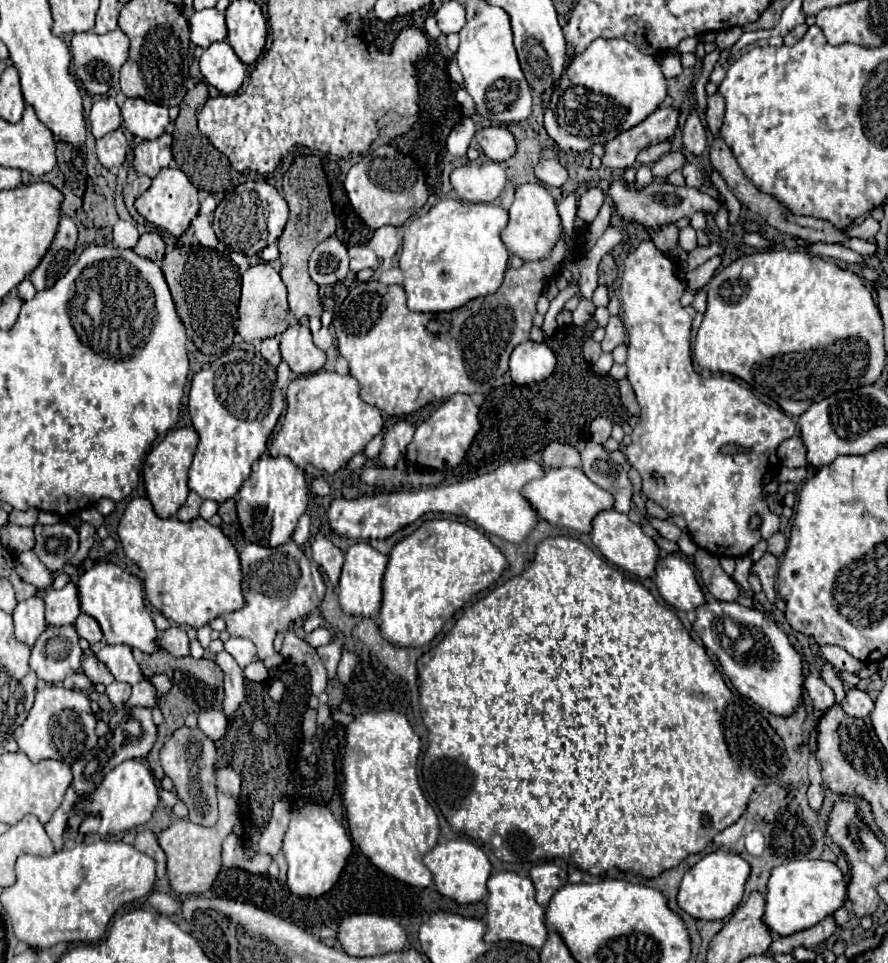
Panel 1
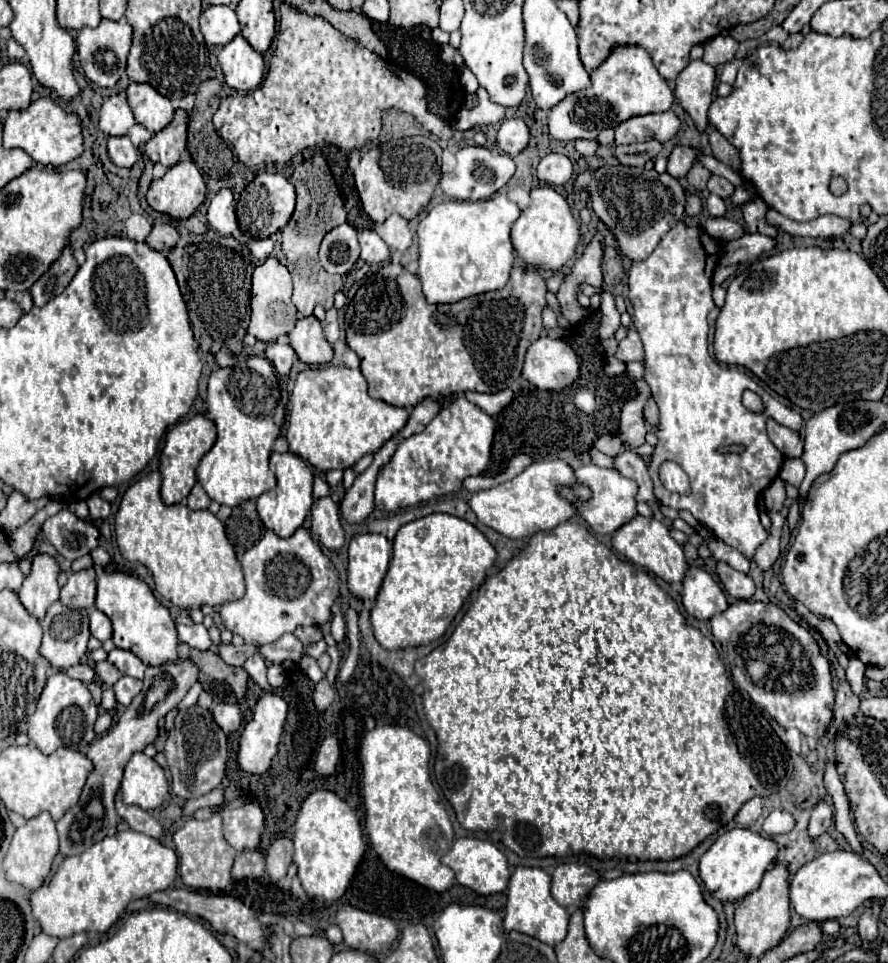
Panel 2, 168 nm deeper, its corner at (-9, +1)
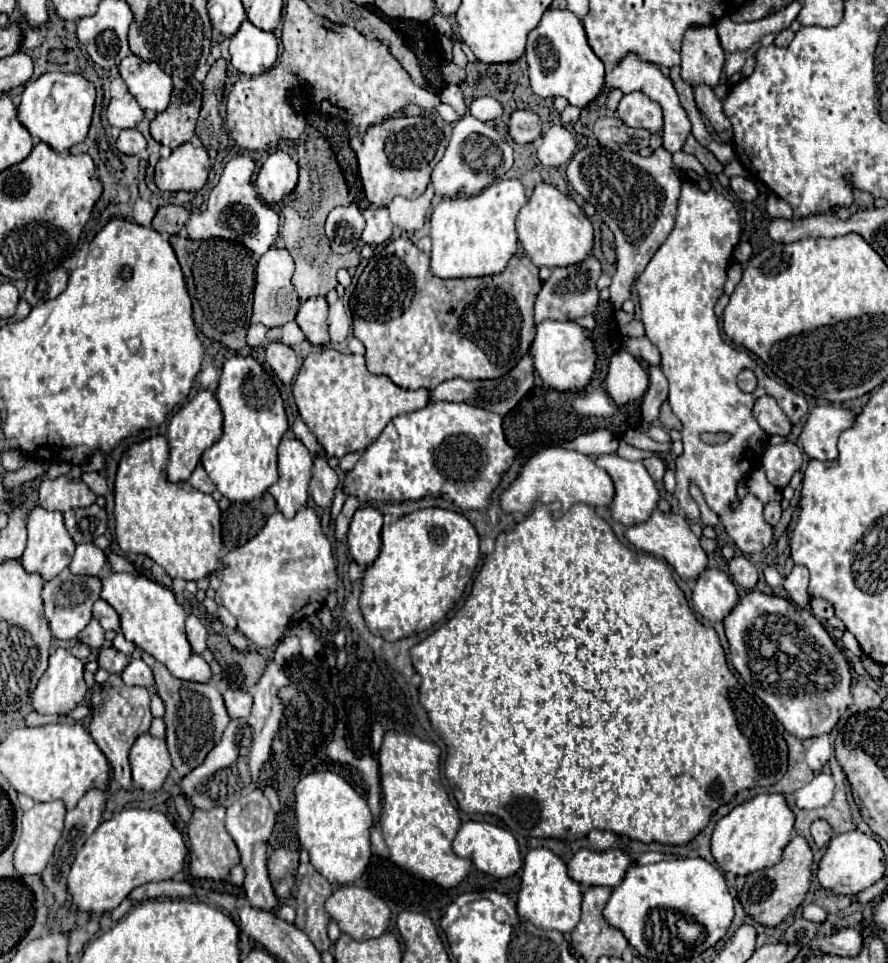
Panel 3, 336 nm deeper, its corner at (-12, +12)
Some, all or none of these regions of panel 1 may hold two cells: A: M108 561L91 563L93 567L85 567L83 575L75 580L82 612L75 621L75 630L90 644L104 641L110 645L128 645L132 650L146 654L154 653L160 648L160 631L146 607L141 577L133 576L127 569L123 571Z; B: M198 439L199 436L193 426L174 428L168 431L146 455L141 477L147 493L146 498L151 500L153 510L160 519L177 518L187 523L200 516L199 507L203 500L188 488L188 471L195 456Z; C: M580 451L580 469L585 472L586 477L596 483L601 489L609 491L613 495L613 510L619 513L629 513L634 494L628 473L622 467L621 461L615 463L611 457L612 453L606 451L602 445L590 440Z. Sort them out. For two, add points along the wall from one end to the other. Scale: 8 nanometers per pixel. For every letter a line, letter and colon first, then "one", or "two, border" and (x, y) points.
A: two, border (82, 612), (88, 614), (98, 624), (103, 640)
B: two, border (190, 491), (184, 503), (173, 515), (174, 517)
C: one

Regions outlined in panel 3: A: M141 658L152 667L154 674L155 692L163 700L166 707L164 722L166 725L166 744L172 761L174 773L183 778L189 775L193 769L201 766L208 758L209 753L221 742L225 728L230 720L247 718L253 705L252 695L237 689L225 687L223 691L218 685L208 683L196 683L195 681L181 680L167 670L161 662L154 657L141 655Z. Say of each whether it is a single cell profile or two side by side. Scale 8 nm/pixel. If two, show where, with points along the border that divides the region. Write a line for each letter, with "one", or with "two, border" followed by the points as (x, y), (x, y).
A: two, border (222, 691), (223, 706), (230, 719)

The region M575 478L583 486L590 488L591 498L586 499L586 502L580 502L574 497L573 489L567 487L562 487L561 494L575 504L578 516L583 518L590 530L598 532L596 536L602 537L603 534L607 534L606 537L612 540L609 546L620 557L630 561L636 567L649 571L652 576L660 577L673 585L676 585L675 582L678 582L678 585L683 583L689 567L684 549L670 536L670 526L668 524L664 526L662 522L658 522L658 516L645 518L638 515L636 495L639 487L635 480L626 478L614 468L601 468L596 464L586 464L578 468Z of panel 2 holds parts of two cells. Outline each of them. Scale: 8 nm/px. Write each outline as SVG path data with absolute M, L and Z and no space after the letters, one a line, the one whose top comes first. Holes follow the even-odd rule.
M586 464L586 466L578 468L575 478L583 486L590 488L591 498L586 499L586 502L580 502L574 497L573 489L567 487L562 487L561 494L571 501L571 503L575 504L578 510L578 516L583 518L590 530L598 532L596 536L602 537L603 534L607 534L606 537L610 537L614 535L614 532L618 528L632 521L638 515L636 495L639 487L635 480L626 478L626 476L620 474L614 468L601 468L601 466L596 466L596 464Z
M641 515L635 516L632 521L618 528L614 535L609 537L609 540L612 540L612 543L609 542L609 546L625 561L630 561L636 567L642 567L649 571L652 576L660 577L673 585L676 585L675 582L681 585L686 575L687 567L689 567L689 562L685 558L682 545L680 546L670 536L670 526L668 524L664 526L657 519L658 516L652 518L645 518Z

